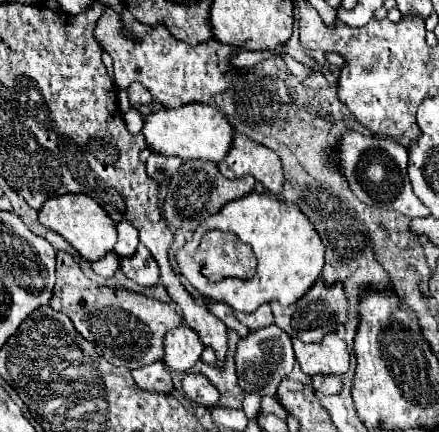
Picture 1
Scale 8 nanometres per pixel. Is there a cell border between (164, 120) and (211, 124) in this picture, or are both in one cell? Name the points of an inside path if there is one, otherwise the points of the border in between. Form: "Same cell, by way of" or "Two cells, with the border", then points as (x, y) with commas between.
Same cell, by way of (188, 120)

